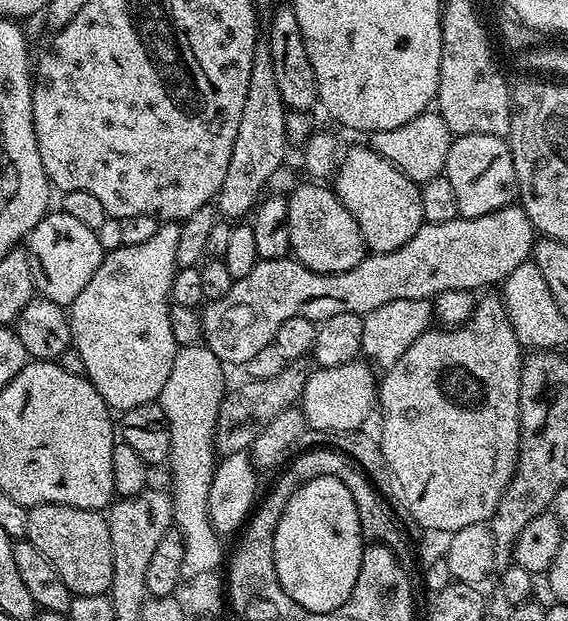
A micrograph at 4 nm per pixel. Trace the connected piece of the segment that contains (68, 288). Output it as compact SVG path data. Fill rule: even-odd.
M52 211L45 215L32 230L26 246L28 256L31 257L37 292L63 307L77 299L82 289L89 284L104 256L104 248L97 232L61 211Z

